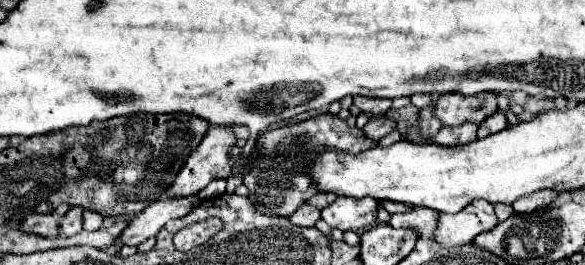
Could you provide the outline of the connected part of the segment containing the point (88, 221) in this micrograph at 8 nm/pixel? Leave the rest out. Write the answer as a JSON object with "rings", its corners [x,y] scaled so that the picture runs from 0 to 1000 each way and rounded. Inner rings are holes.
{"rings":[[[142,792],[142,860],[145,868],[169,868],[173,838],[176,838],[173,808],[156,800],[156,792]]]}

